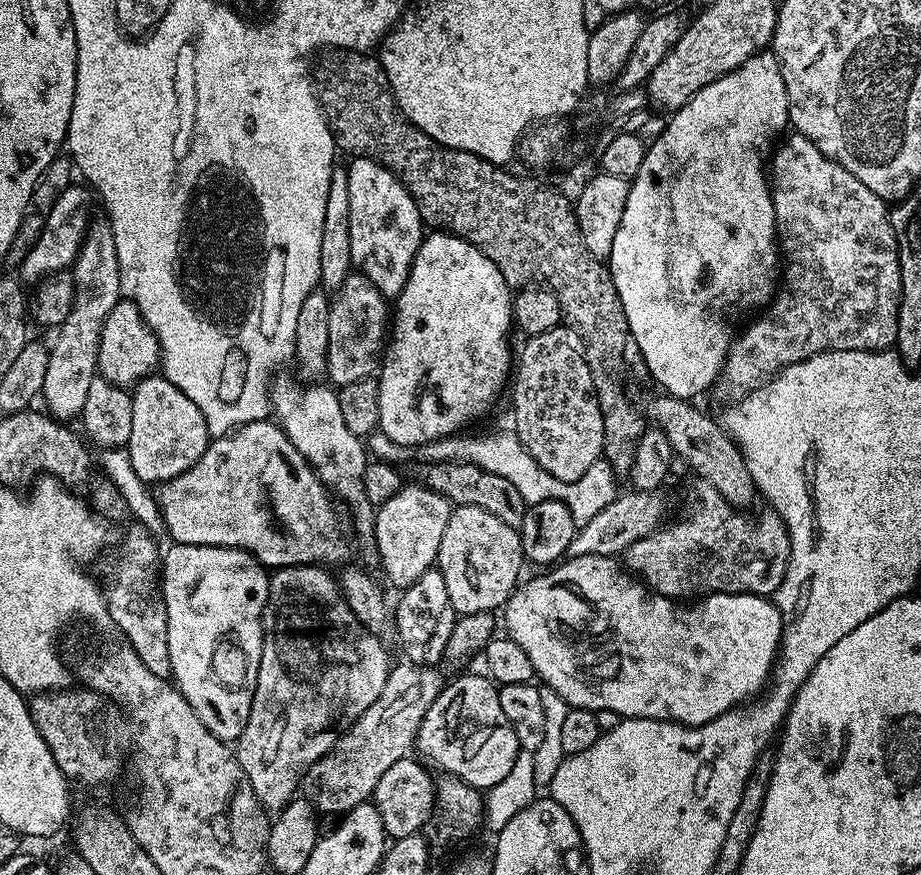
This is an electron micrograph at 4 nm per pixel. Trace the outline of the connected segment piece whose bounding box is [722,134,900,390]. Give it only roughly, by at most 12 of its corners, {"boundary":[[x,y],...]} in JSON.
{"boundary":[[814,142],[770,156],[782,275],[730,387],[891,349],[889,205]]}

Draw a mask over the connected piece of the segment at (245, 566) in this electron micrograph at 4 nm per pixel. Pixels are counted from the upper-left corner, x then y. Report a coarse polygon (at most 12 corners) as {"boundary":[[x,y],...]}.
{"boundary":[[162,556],[171,679],[219,740],[250,718],[270,572]]}

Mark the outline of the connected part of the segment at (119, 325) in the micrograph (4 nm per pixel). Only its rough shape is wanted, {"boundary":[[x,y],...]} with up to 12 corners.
{"boundary":[[122,298],[98,342],[97,373],[131,389],[153,375],[160,340]]}

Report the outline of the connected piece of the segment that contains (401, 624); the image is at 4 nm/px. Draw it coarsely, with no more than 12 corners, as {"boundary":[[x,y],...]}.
{"boundary":[[433,566],[395,601],[407,663],[444,656],[458,619]]}

